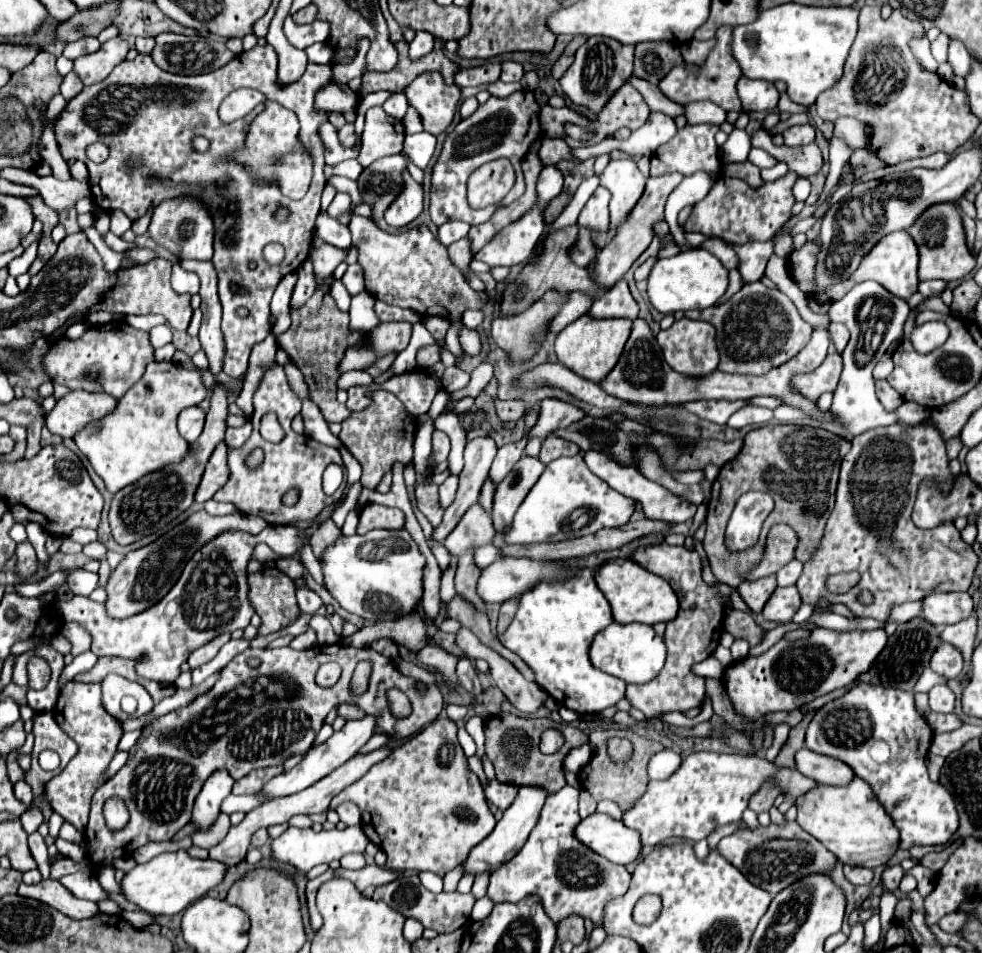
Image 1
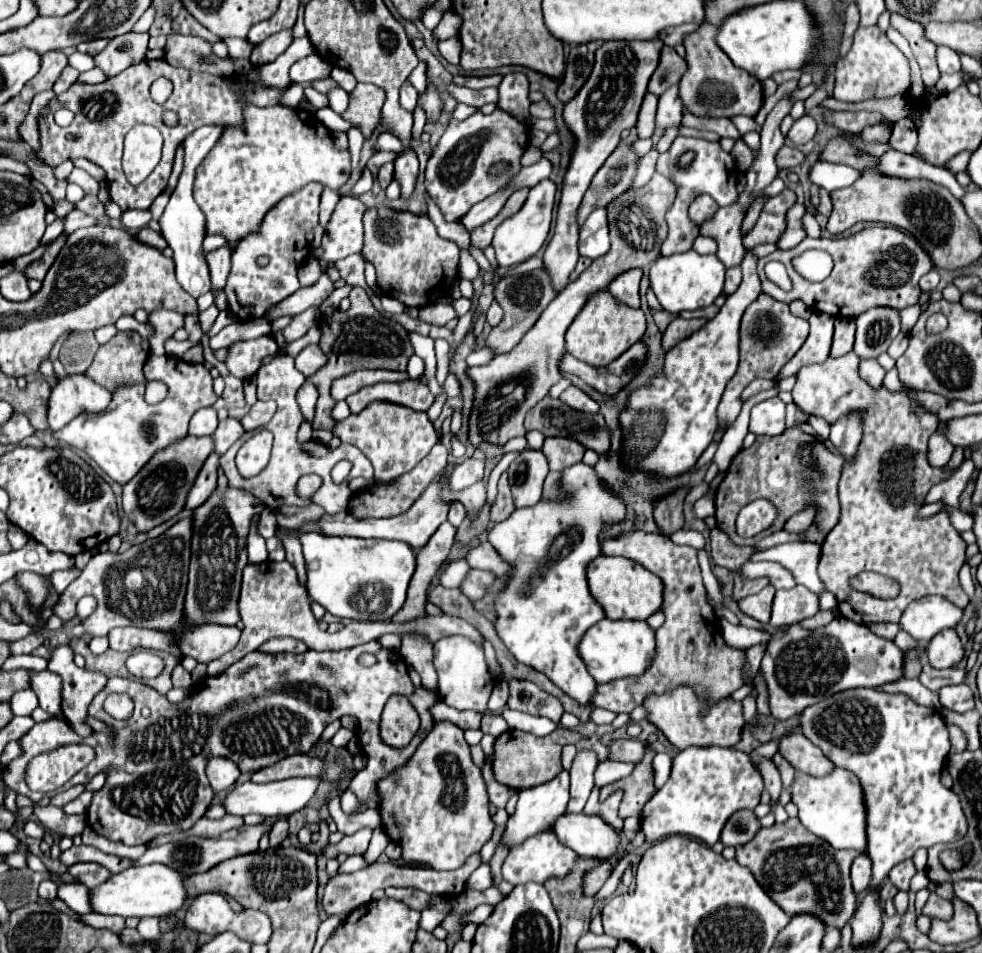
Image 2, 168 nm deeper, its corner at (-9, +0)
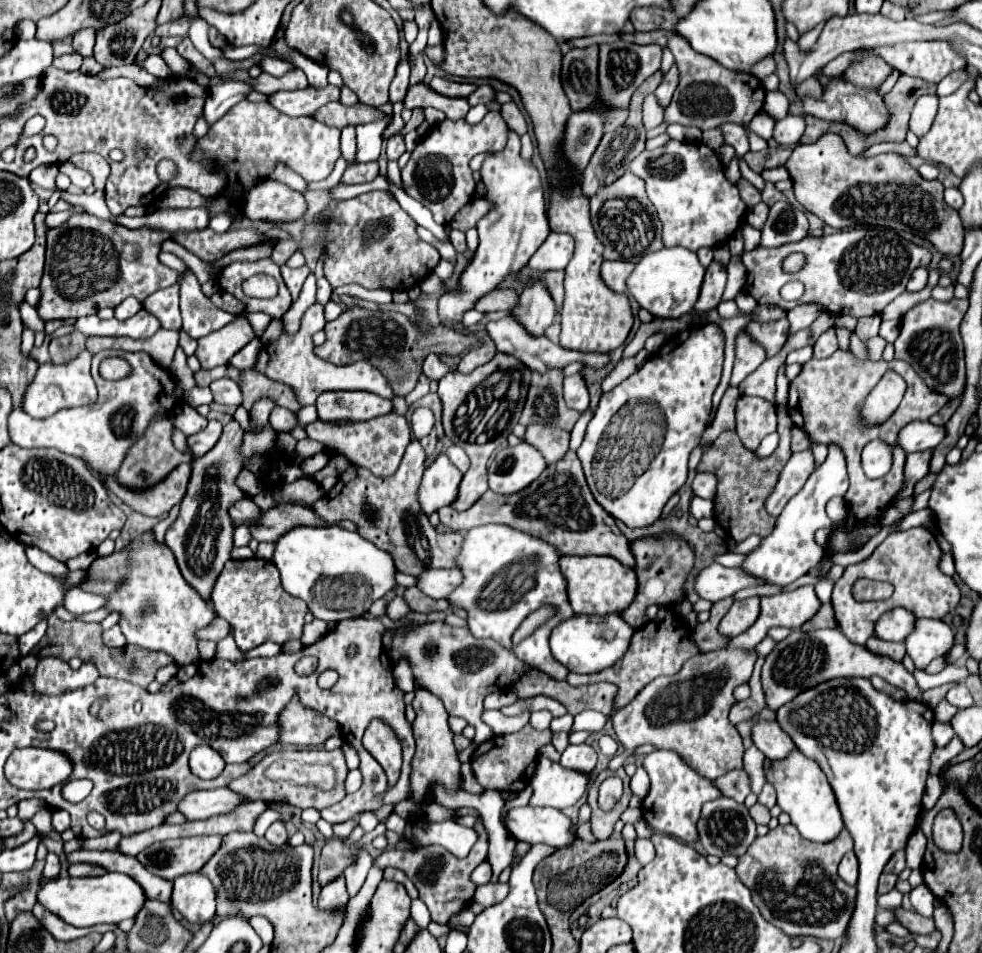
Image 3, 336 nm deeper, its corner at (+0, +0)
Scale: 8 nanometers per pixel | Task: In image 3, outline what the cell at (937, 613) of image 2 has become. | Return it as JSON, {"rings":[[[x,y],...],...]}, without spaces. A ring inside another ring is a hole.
{"rings":[[[903,607],[891,609],[885,615],[881,615],[881,619],[877,621],[875,635],[885,641],[903,641],[913,631],[915,621],[917,621],[917,617],[913,611],[903,609]]]}

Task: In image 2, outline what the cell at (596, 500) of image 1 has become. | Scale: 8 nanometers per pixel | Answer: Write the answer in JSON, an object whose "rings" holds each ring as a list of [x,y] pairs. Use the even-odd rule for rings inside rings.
{"rings":[[[576,463],[564,469],[562,485],[568,495],[560,501],[538,501],[532,507],[516,509],[508,519],[496,523],[488,531],[490,545],[502,555],[502,561],[510,563],[504,589],[494,597],[496,607],[496,633],[508,647],[508,651],[524,665],[534,667],[536,671],[548,675],[554,685],[568,693],[578,703],[590,703],[590,695],[596,689],[596,681],[586,671],[578,655],[578,641],[588,627],[604,619],[602,607],[594,601],[586,581],[586,565],[600,555],[598,535],[606,523],[624,519],[626,505],[606,487],[600,485],[596,471],[584,463]]]}

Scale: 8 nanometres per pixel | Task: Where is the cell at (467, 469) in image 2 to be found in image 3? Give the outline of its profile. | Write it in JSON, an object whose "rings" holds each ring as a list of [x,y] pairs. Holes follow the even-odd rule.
{"rings":[[[451,445],[451,447],[445,451],[445,455],[451,459],[451,463],[453,463],[453,465],[457,465],[457,467],[459,467],[459,471],[461,471],[461,473],[465,473],[465,471],[469,469],[469,457],[465,455],[465,451],[463,451],[461,447]]]}

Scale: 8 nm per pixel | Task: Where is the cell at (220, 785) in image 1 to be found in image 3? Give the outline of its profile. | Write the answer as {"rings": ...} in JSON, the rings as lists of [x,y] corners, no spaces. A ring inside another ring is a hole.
{"rings":[[[195,747],[191,751],[189,765],[191,765],[193,775],[197,775],[199,779],[215,779],[225,769],[223,757],[211,747]]]}

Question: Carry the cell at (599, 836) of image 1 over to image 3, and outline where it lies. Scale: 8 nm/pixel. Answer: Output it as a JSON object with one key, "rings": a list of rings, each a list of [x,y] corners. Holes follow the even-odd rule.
{"rings":[[[517,807],[507,813],[507,831],[531,845],[545,843],[549,847],[569,847],[577,839],[573,823],[567,815],[549,807]]]}

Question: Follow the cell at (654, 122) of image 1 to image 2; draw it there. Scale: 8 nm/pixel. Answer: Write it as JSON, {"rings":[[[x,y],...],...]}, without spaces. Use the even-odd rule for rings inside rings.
{"rings":[[[678,85],[668,87],[658,101],[658,115],[656,115],[656,127],[668,129],[674,125],[680,125],[682,121],[682,99],[678,97]]]}

